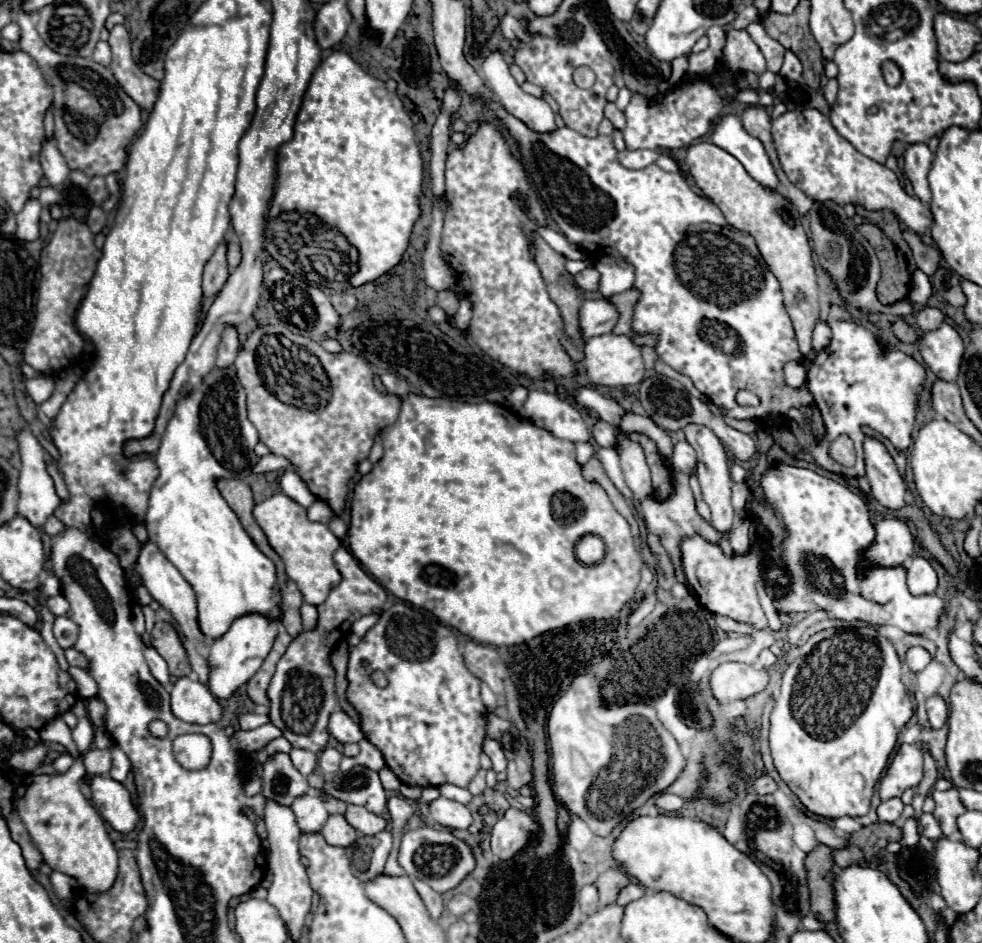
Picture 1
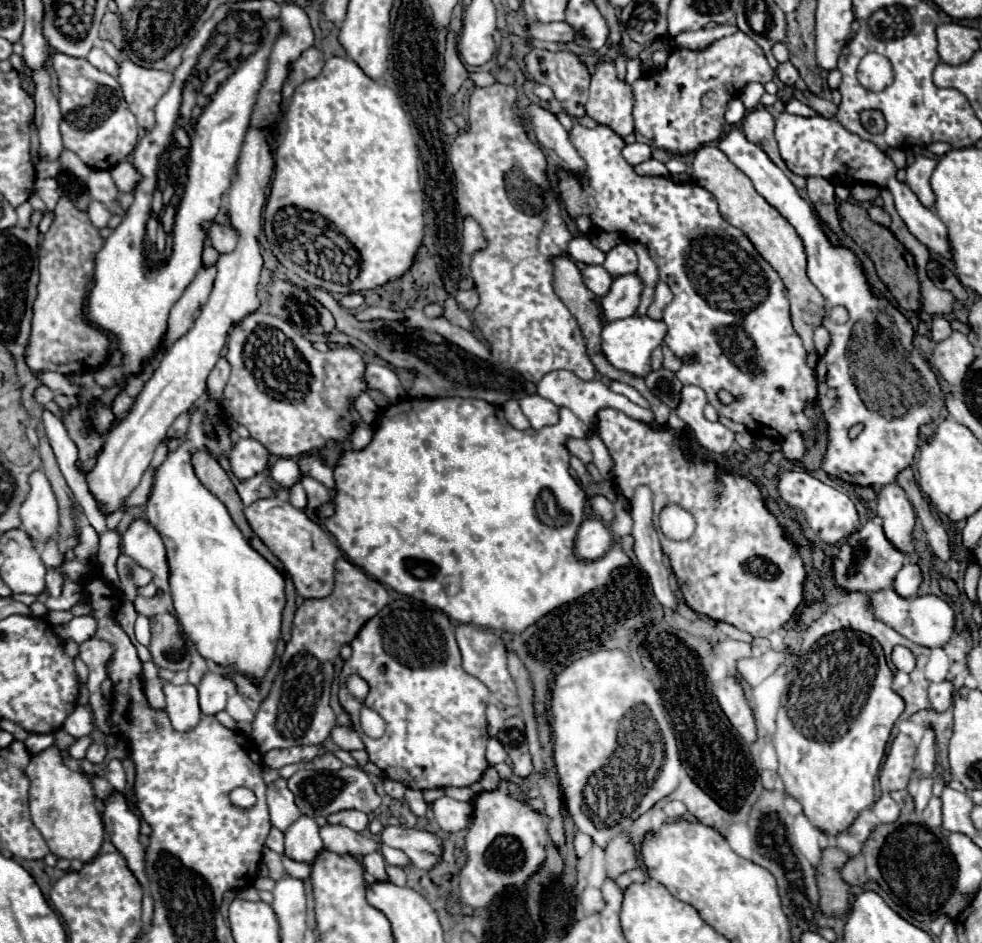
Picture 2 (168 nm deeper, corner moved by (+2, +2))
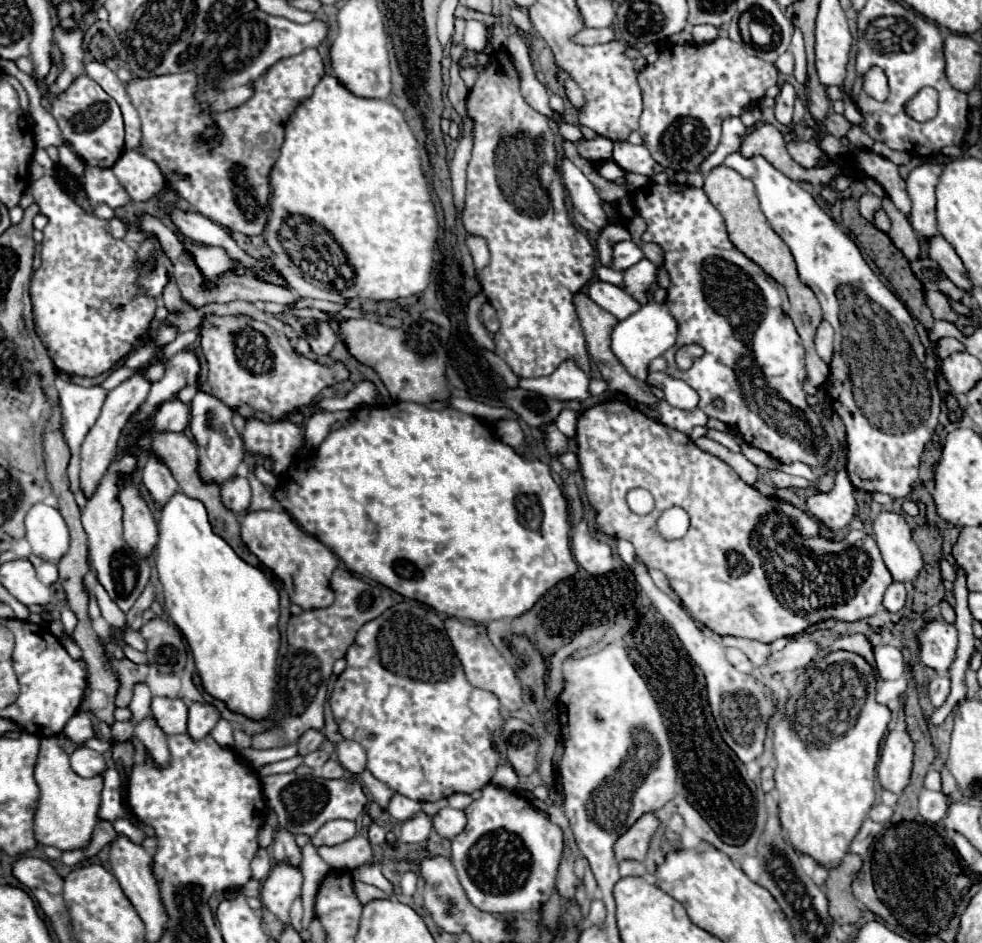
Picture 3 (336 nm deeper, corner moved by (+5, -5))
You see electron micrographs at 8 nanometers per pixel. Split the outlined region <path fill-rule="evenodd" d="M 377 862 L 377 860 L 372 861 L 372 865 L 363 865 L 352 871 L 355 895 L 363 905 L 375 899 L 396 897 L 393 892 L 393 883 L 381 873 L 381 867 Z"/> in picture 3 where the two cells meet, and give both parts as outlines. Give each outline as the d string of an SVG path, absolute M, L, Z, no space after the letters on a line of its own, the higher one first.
M377 860L372 861L372 865L363 865L362 867L356 868L352 871L352 877L354 880L362 881L362 883L367 883L368 885L373 885L385 891L387 895L390 895L390 898L396 897L396 894L393 892L393 883L381 873L381 867L377 865Z
M354 880L355 895L359 898L359 901L366 905L369 901L375 899L388 899L390 895L387 895L382 889L374 887L373 885L368 885L367 883L362 883L362 881Z

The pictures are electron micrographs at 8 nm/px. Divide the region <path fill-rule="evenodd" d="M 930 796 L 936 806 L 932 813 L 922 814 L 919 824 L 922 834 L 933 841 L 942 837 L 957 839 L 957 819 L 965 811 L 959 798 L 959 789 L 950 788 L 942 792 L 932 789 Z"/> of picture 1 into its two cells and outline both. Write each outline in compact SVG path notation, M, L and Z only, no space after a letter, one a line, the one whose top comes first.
M950 788L942 792L932 789L930 796L936 804L931 814L939 823L943 837L957 839L957 819L965 811L959 798L959 789Z
M922 814L919 825L922 827L922 834L926 836L926 838L937 841L943 837L940 825L937 823L937 820L934 818L933 814Z

